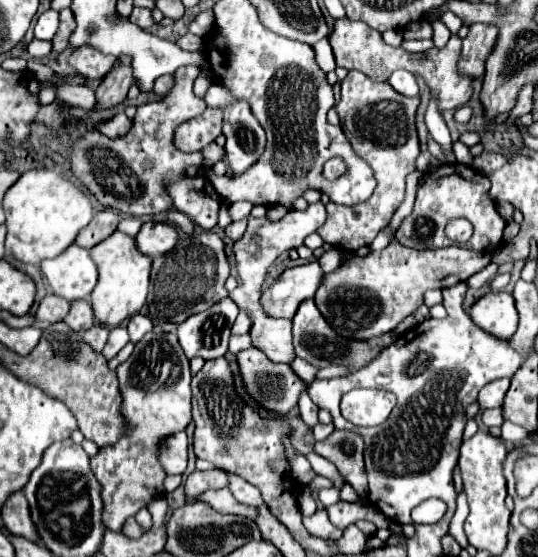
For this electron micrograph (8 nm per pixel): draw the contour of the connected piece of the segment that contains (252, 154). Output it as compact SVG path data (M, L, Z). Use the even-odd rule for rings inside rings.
M210 85L206 95L204 95L204 101L210 105L210 107L224 107L224 135L226 135L226 161L228 161L228 167L232 171L232 175L242 175L246 169L250 169L262 155L264 151L264 145L266 145L266 135L264 135L264 129L260 127L260 123L256 121L256 117L250 113L248 105L242 103L242 101L236 101L224 87L220 85Z

